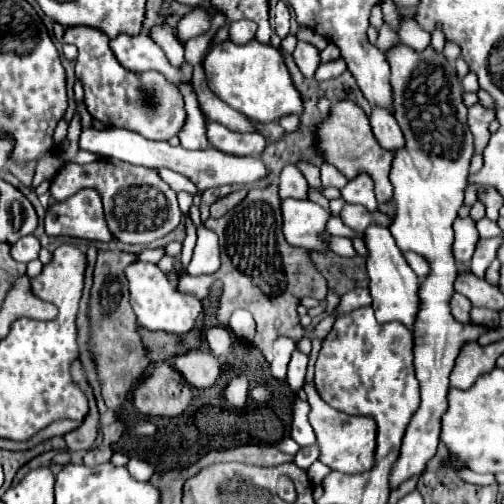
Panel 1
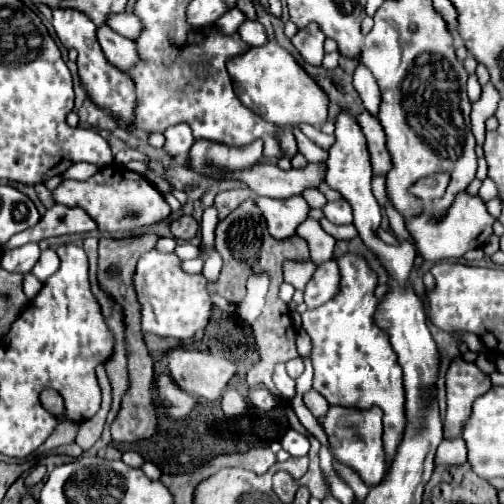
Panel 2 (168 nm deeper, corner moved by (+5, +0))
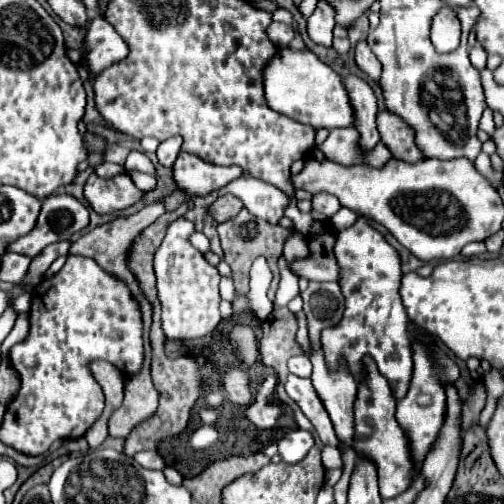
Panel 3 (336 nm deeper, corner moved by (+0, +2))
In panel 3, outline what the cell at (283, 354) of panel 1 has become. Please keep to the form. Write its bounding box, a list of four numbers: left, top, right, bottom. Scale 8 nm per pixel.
[285,374,337,446]

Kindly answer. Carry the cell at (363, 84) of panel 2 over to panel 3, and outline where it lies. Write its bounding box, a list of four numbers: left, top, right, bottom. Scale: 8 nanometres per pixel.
[355,42,381,82]

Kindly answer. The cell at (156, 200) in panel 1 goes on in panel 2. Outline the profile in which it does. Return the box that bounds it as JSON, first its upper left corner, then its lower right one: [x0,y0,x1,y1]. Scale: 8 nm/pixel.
[54,164,170,232]

